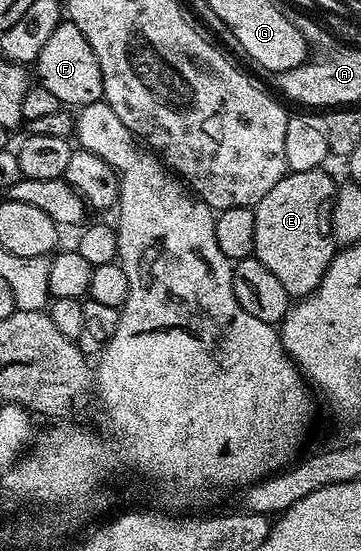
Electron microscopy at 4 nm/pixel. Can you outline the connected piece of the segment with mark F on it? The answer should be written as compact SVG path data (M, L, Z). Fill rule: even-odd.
M69 21L60 22L58 28L49 35L49 40L41 48L33 70L39 73L38 85L49 88L53 96L57 96L60 107L82 108L100 101L103 97L103 81L101 80L101 64L97 64L97 56L93 56L93 48L89 48L89 40L81 36L81 28Z

